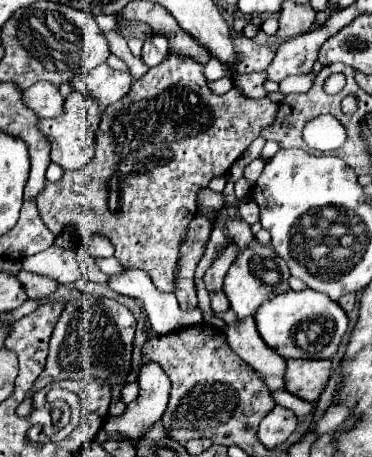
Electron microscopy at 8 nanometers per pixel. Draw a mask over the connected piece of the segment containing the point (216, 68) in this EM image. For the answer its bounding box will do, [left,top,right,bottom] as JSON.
[205,58,225,82]

